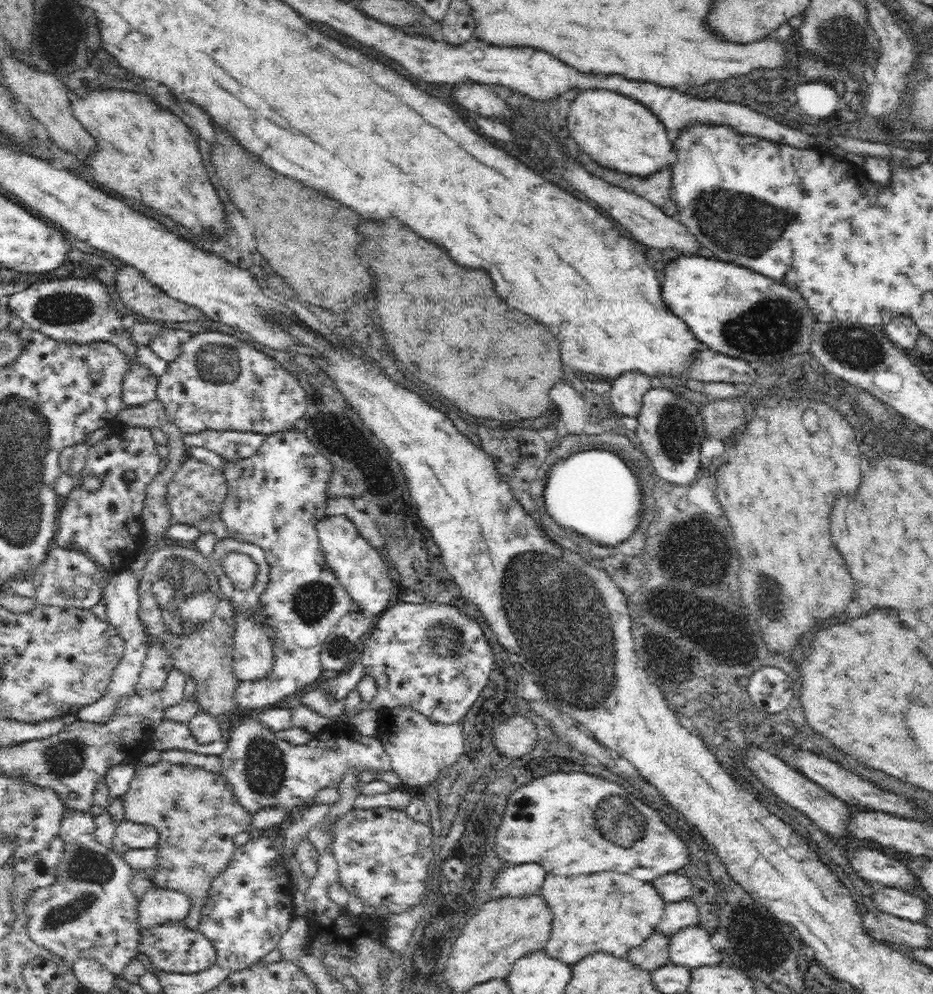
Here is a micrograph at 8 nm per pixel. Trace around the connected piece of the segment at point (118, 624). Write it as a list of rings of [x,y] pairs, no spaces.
[[[130,568],[120,569],[109,573],[109,582],[103,590],[102,601],[106,606],[106,616],[108,617],[109,624],[119,634],[120,639],[124,642],[124,650],[122,658],[113,670],[111,682],[106,690],[106,693],[100,700],[84,706],[82,710],[78,711],[76,715],[80,721],[91,723],[108,724],[114,715],[120,702],[124,698],[128,698],[139,682],[139,677],[143,667],[143,662],[146,661],[150,644],[146,631],[142,627],[142,623],[138,621],[138,608],[139,608],[139,579],[137,574],[133,573]]]

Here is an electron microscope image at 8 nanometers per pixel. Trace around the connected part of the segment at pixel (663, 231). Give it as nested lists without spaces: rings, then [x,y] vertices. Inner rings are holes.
[[[573,166],[566,176],[570,177],[572,182],[584,190],[584,194],[588,198],[592,198],[594,202],[600,204],[604,210],[608,211],[608,214],[622,224],[631,236],[634,236],[634,240],[640,240],[640,242],[644,242],[646,246],[652,246],[652,248],[674,250],[674,252],[680,252],[684,256],[700,256],[700,250],[702,250],[700,239],[692,234],[688,227],[675,215],[672,216],[662,212],[660,208],[652,205],[649,200],[636,195],[632,191],[610,186],[606,182],[600,182],[599,178],[588,176],[584,172],[584,169]]]

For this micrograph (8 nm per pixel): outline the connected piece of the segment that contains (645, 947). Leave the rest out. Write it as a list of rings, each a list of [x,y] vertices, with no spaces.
[[[652,934],[646,942],[626,954],[632,966],[638,966],[646,972],[651,972],[669,964],[668,960],[669,937],[664,934]]]

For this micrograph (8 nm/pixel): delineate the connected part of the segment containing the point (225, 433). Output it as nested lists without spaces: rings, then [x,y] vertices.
[[[207,429],[192,434],[180,434],[180,440],[185,447],[208,448],[228,459],[248,458],[256,454],[267,438],[268,435],[242,430]]]

